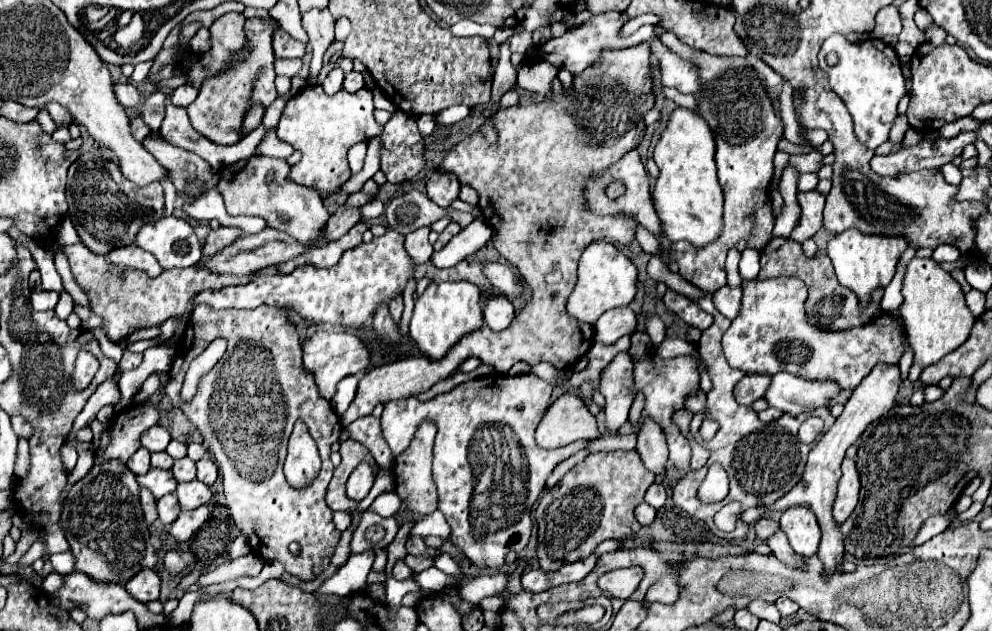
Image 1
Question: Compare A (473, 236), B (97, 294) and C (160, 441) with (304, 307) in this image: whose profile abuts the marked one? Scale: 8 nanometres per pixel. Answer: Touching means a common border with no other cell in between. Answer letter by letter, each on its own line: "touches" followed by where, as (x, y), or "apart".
A: touches (446, 267)
B: touches (219, 290)
C: apart

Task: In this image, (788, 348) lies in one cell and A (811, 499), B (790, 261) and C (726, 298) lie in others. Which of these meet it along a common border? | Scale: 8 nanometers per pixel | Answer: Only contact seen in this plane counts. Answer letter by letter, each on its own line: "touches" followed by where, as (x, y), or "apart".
A: touches (873, 369)
B: touches (806, 302)
C: touches (740, 303)

